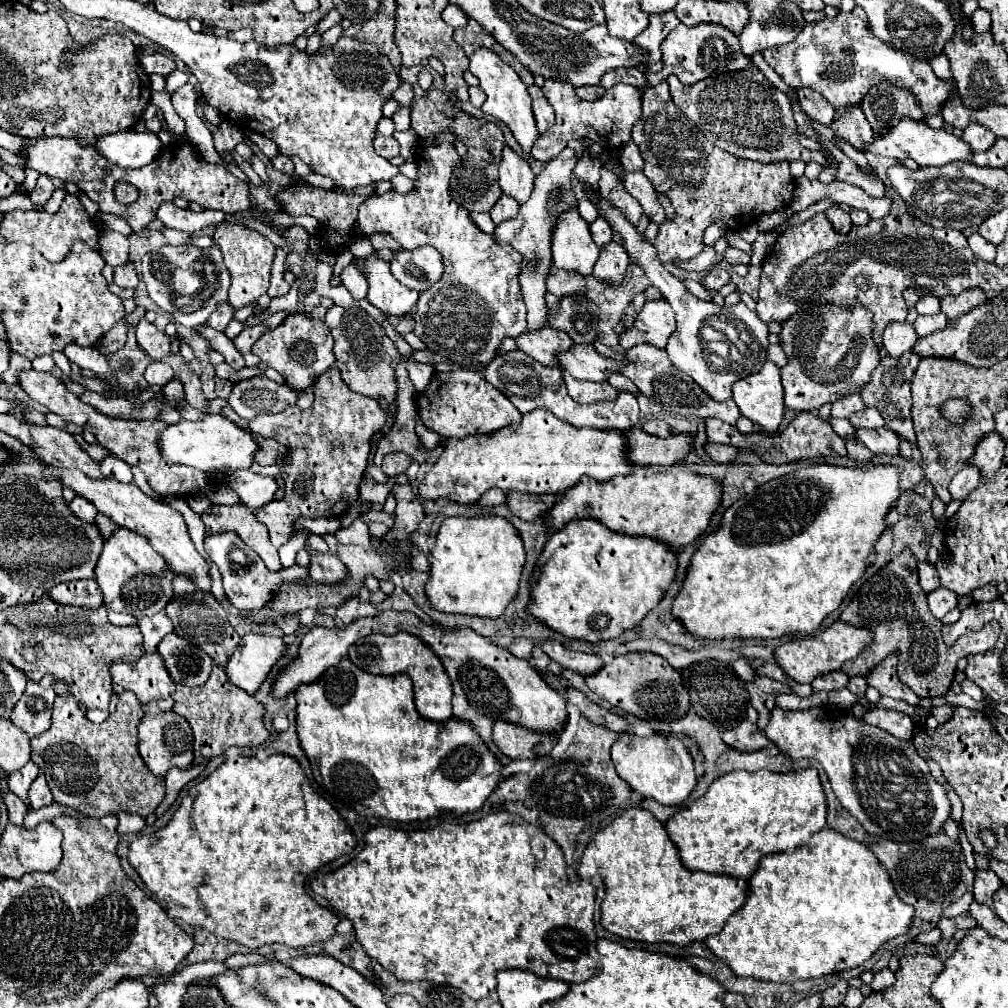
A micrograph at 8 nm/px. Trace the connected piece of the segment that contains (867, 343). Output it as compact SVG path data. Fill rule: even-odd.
M811 306L809 312L795 314L795 318L783 322L779 332L781 348L789 360L781 368L785 406L797 412L817 412L827 402L861 392L881 358L871 338L871 310L863 306L855 306L855 310Z

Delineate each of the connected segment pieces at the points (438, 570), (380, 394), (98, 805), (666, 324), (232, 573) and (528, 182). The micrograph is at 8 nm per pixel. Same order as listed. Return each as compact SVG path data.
M501 516L445 518L431 556L431 574L425 592L433 608L441 612L497 618L517 596L525 566L525 546L517 528Z
M333 306L325 314L325 324L329 326L335 338L335 358L337 368L341 370L343 382L369 398L385 398L387 402L395 402L395 366L401 360L393 340L385 334L383 326L371 318L363 308L341 308Z
M125 690L121 694L117 702L117 712L109 714L109 718L101 724L89 722L85 718L85 712L79 710L75 698L57 698L51 728L45 734L31 740L31 760L45 774L55 802L65 804L93 818L103 818L107 814L121 814L121 812L139 814L141 818L153 814L165 796L165 780L161 776L151 774L137 752L137 726L141 718L143 718L141 704L135 698L135 694L131 694L131 690Z
M665 300L647 302L641 310L641 314L635 320L633 330L627 330L621 334L621 346L633 348L637 344L653 344L665 348L667 338L675 330L675 314L671 306Z
M235 532L207 534L205 552L217 564L217 568L219 568L219 572L223 576L223 588L225 588L227 600L239 610L261 608L263 602L267 602L271 598L271 594L277 590L279 582L285 582L285 580L295 582L295 580L299 580L303 576L309 576L308 566L291 566L291 568L285 568L283 572L267 570L265 562Z
M503 148L503 158L499 164L499 186L503 194L511 194L517 202L527 202L533 190L535 174L527 160L523 160L513 148Z

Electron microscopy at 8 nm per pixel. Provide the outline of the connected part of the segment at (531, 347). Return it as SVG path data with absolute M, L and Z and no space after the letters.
M549 324L543 326L543 330L519 334L515 342L519 350L533 356L537 362L545 366L559 366L559 362L555 360L555 354L569 350L573 346L573 340L565 332L555 330Z

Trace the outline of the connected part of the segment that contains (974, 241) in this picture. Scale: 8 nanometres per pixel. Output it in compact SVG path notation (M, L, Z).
M971 234L967 238L967 242L969 242L969 248L973 250L973 254L979 256L981 260L991 262L995 258L995 246L991 242L987 242L981 234Z

